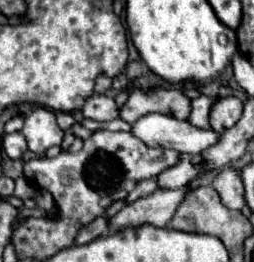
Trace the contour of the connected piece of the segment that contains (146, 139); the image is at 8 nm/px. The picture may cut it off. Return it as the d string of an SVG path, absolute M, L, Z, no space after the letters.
M151 113L143 119L137 119L131 125L131 133L143 141L147 147L161 147L161 149L175 149L179 153L199 153L211 147L219 135L211 129L203 131L193 127L187 121L173 119L171 115Z

